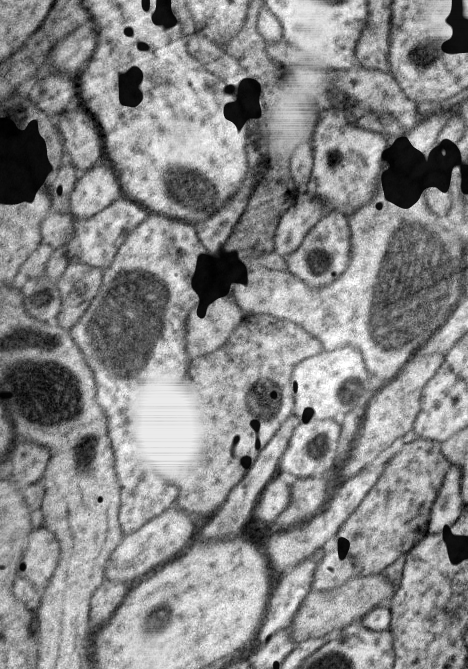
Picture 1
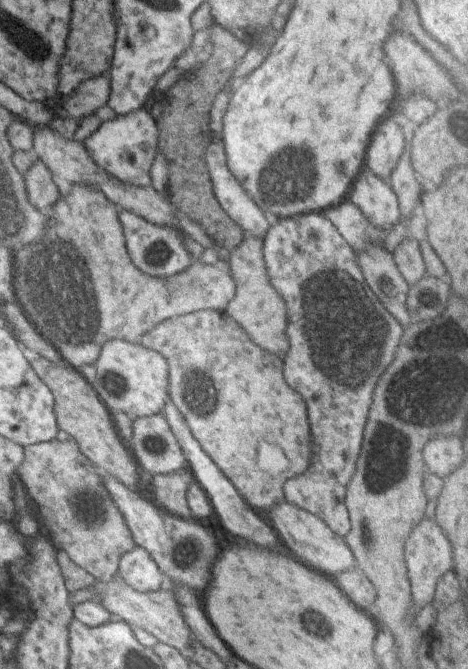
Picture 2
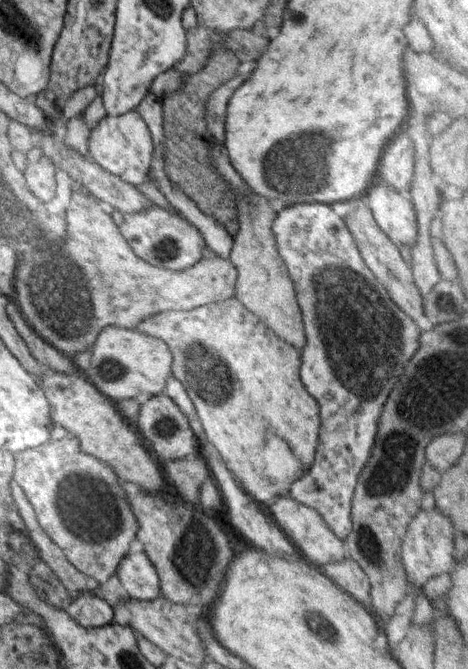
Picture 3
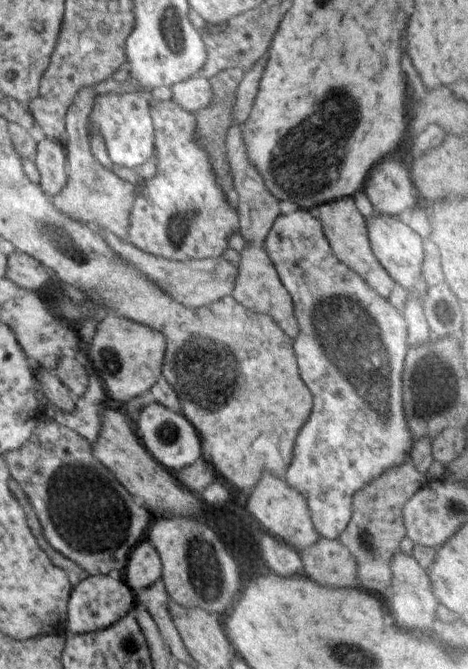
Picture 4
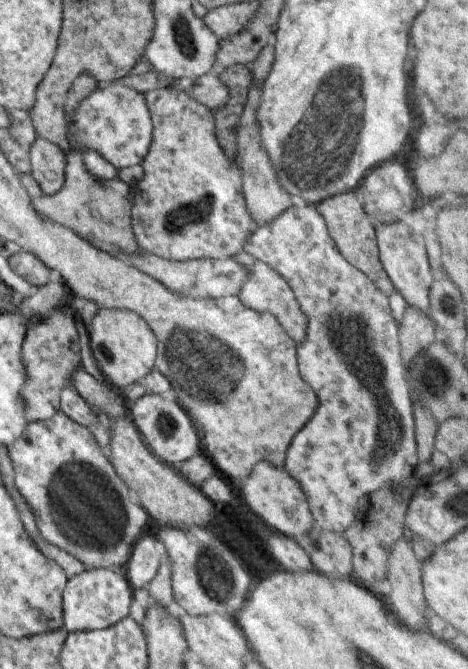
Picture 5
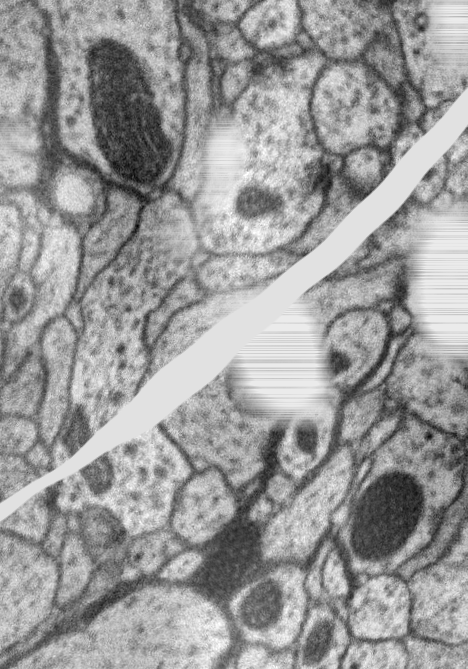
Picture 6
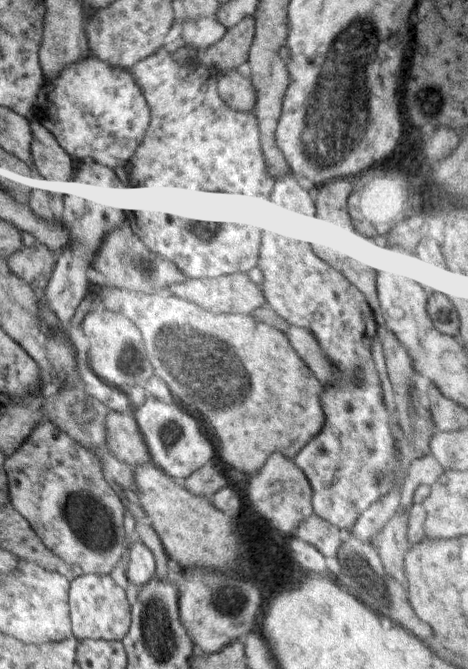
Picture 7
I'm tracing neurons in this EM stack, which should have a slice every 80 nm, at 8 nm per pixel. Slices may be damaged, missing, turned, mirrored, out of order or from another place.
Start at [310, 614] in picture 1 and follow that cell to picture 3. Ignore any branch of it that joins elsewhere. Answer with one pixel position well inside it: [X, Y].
[169, 627]

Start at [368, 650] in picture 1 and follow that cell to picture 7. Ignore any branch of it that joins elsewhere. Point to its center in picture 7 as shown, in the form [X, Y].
[100, 664]

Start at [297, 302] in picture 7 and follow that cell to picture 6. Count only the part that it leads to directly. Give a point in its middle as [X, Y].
[118, 458]

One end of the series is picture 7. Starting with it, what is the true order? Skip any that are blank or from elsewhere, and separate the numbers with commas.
7, 6, 5, 4, 3, 2, 1

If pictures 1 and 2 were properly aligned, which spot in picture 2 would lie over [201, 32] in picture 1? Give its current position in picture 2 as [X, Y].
[266, 32]

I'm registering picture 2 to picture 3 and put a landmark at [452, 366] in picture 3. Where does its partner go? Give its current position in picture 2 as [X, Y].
[448, 365]

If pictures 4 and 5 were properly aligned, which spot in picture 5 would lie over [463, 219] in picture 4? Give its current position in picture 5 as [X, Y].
[463, 214]

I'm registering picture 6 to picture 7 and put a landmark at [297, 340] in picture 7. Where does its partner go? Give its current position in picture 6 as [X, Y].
[155, 320]

